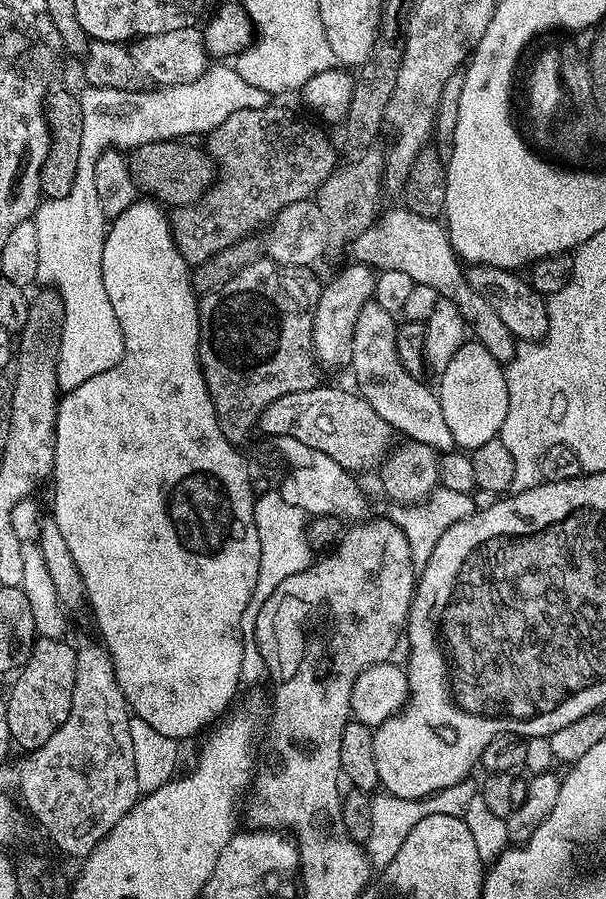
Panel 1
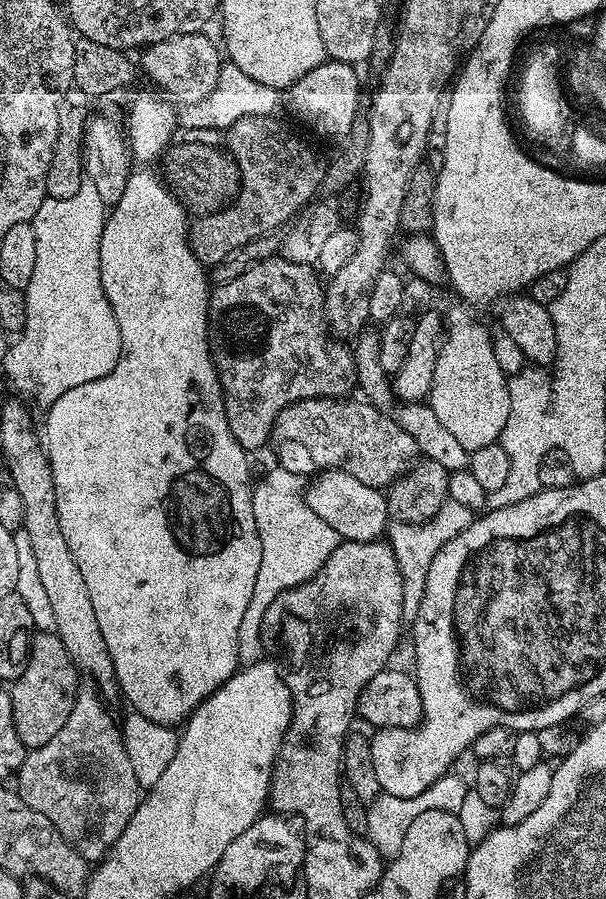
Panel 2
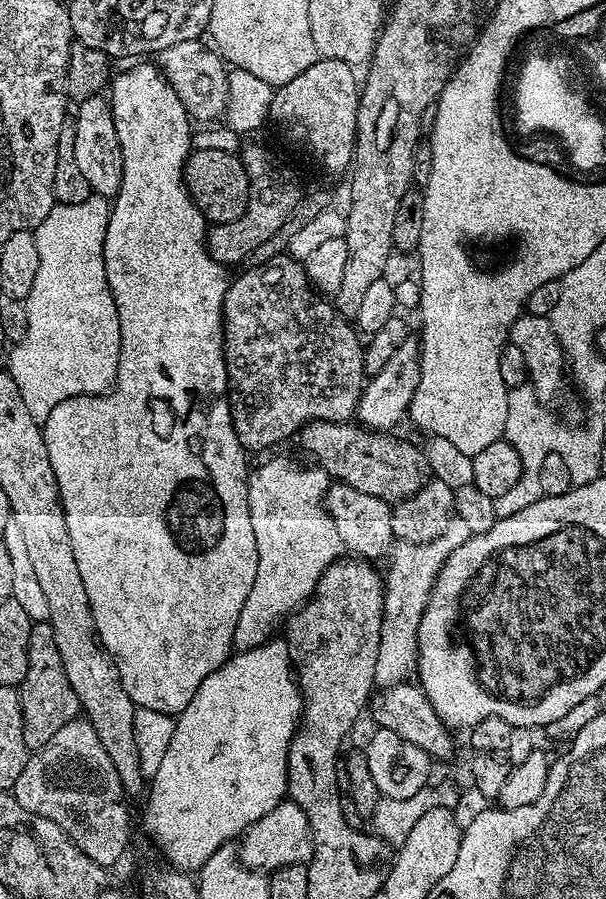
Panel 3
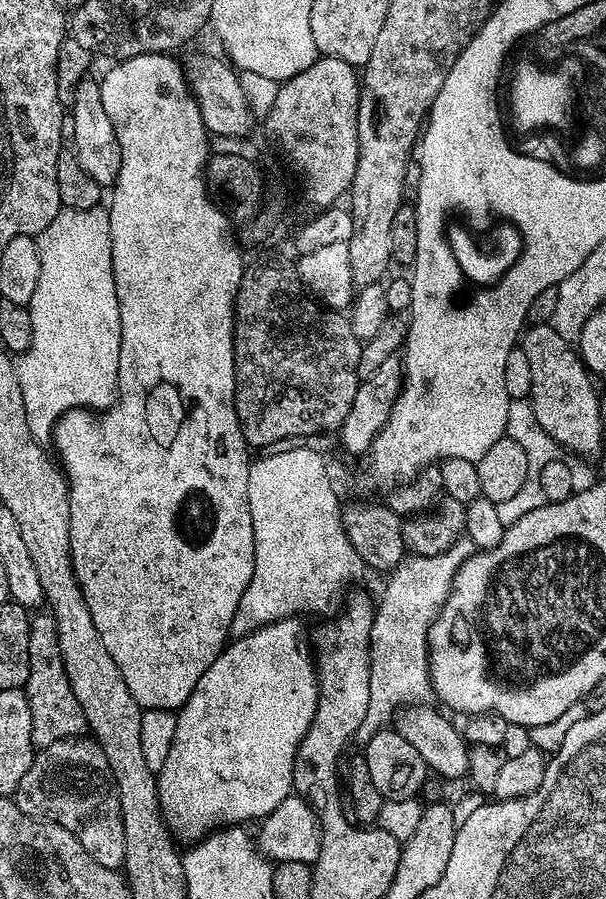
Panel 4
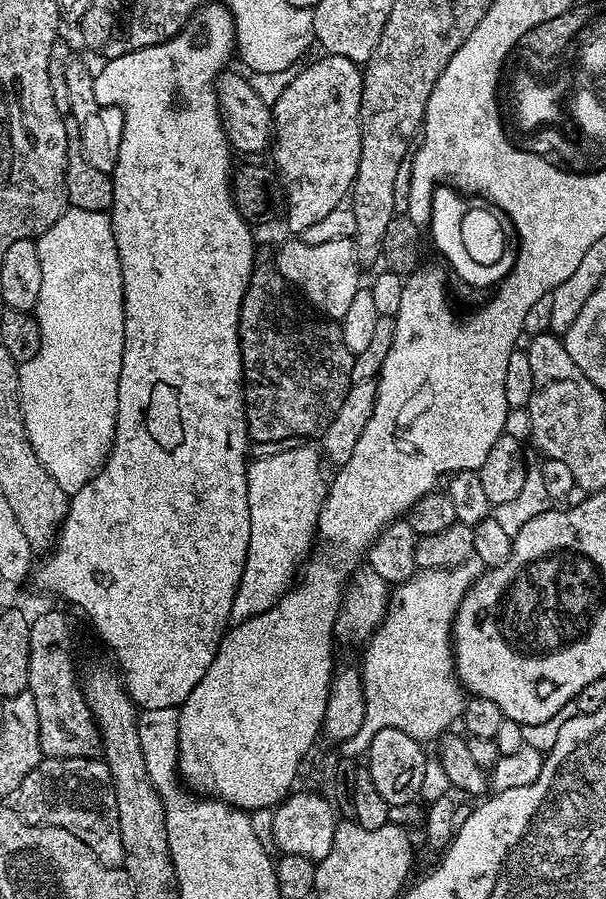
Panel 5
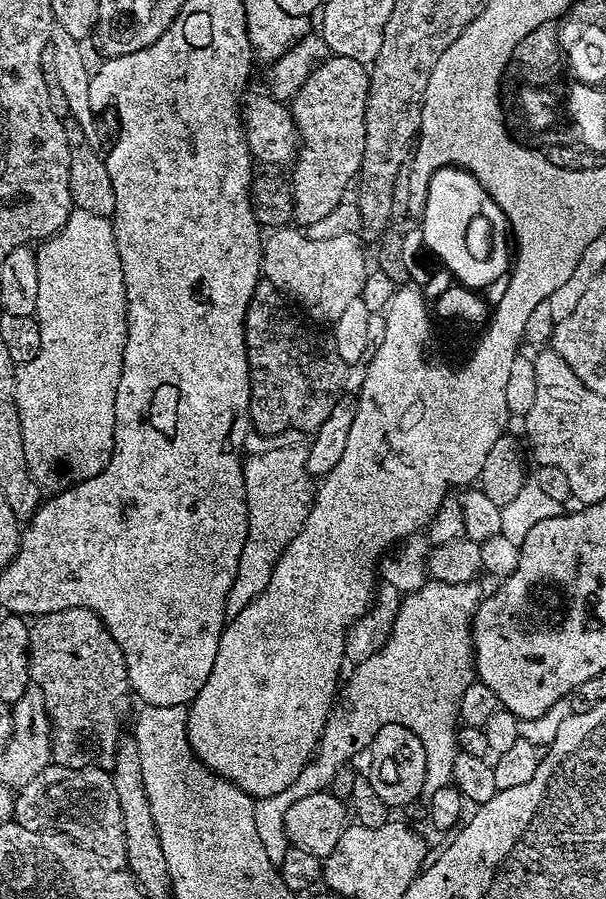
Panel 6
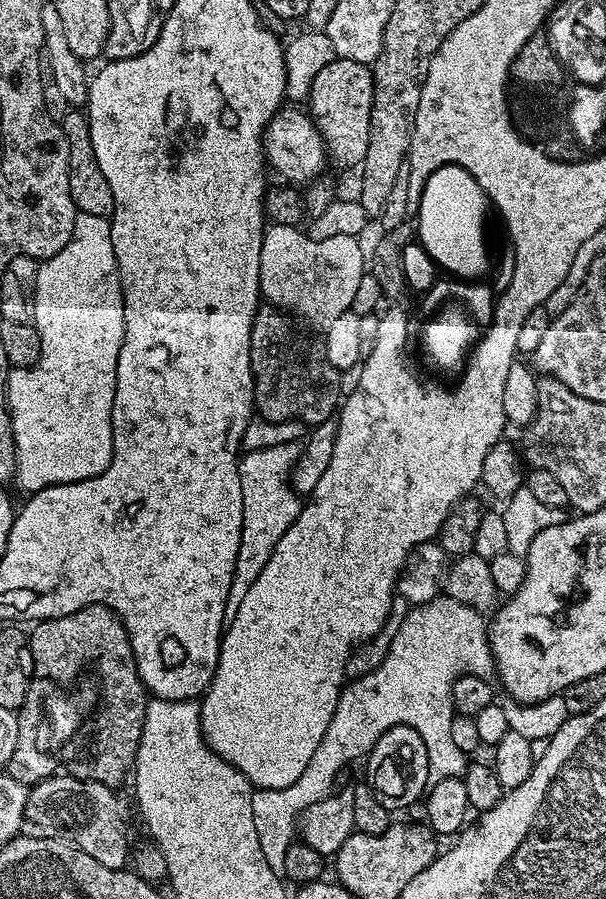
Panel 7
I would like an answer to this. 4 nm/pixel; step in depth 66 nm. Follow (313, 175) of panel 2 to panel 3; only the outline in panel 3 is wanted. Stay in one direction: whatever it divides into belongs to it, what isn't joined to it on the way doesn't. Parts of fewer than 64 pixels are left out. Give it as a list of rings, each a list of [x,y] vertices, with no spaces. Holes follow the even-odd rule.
[[[248,144],[244,149],[239,149],[240,160],[246,166],[246,174],[250,182],[250,198],[242,218],[234,218],[234,222],[225,224],[212,224],[206,232],[208,252],[219,264],[233,266],[239,260],[247,261],[254,250],[266,242],[268,238],[277,233],[287,219],[292,216],[292,211],[297,206],[302,195],[302,187],[292,177],[288,168],[283,168],[276,161],[276,156],[264,144]]]

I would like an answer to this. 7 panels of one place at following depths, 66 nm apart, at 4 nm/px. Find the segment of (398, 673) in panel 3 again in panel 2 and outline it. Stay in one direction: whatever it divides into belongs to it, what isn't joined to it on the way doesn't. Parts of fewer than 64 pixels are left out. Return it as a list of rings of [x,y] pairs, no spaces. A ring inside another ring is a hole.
[[[445,500],[444,505],[434,514],[434,518],[427,524],[397,523],[396,536],[392,549],[401,574],[401,598],[403,600],[403,619],[411,622],[416,619],[416,611],[422,602],[422,594],[426,590],[426,574],[430,574],[430,562],[434,562],[434,554],[442,550],[450,538],[458,535],[470,523],[470,510],[462,506],[462,502]]]

